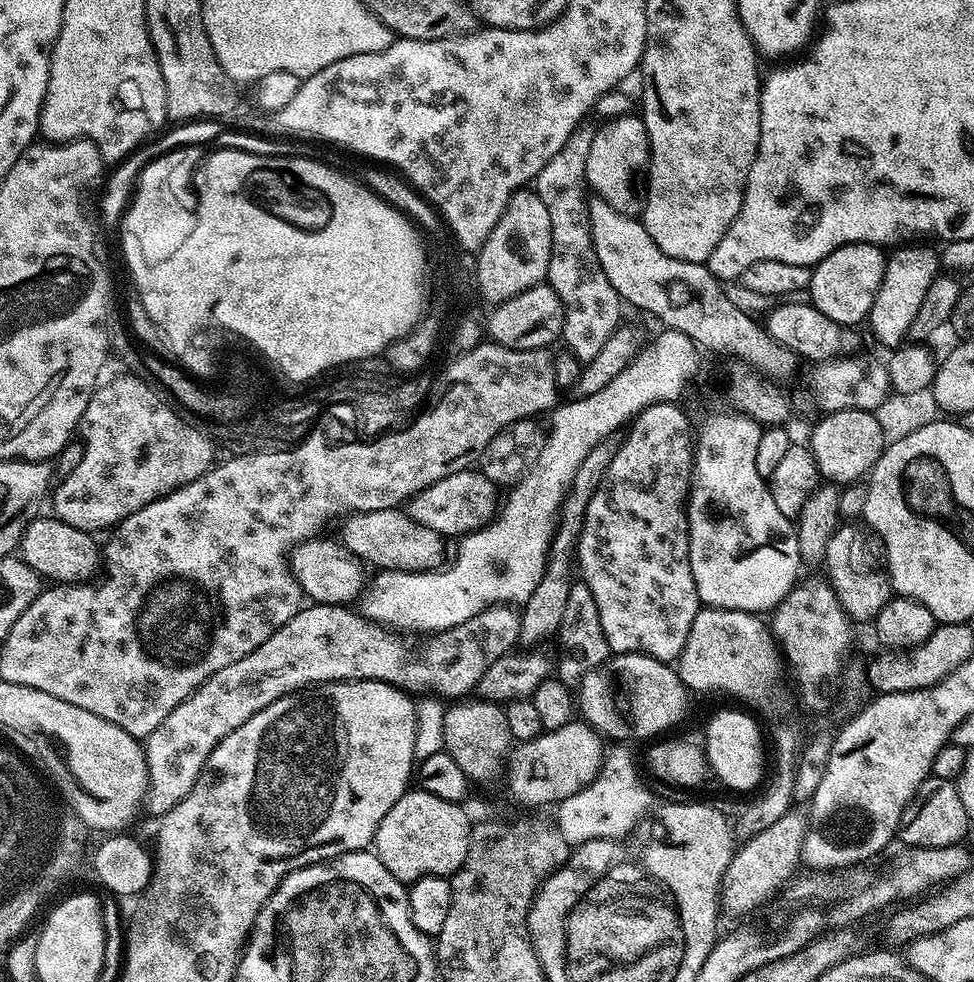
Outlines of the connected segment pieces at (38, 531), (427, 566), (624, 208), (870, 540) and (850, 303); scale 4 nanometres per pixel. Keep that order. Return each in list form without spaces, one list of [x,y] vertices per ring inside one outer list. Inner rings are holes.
[[[37,518],[26,526],[24,537],[20,540],[18,555],[45,581],[57,580],[60,584],[71,586],[82,584],[93,579],[96,567],[101,567],[102,552],[96,549],[96,536],[75,528],[55,518]]]
[[[400,508],[370,510],[349,515],[343,521],[342,543],[352,553],[363,560],[365,565],[385,572],[434,572],[445,567],[445,537],[440,536],[430,526],[416,522]]]
[[[636,114],[614,116],[601,124],[604,125],[597,127],[592,133],[590,154],[586,158],[584,179],[587,187],[610,206],[614,206],[614,210],[627,216],[639,217],[642,212],[642,192],[636,187],[639,184],[641,187],[650,155],[646,126]]]
[[[844,522],[839,525],[836,533],[830,538],[822,564],[824,568],[828,567],[827,583],[832,585],[836,601],[840,603],[840,609],[846,613],[849,621],[875,621],[882,606],[886,606],[886,602],[894,595],[885,565],[882,563],[880,538],[859,523]]]
[[[844,244],[838,250],[826,254],[826,258],[819,260],[811,269],[812,278],[806,289],[807,295],[812,295],[809,296],[810,302],[822,310],[826,318],[834,318],[834,322],[856,326],[859,320],[867,321],[871,307],[874,306],[875,295],[882,286],[885,259],[885,249],[878,244]]]

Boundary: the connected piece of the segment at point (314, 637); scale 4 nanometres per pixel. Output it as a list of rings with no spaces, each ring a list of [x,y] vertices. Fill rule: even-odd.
[[[315,602],[301,607],[300,612],[294,614],[286,626],[274,630],[274,634],[262,642],[262,646],[250,650],[246,658],[238,658],[238,662],[230,662],[230,666],[210,674],[202,686],[195,688],[183,702],[174,706],[174,710],[170,710],[170,714],[166,714],[166,718],[162,718],[162,722],[158,722],[155,730],[143,741],[148,767],[146,808],[153,812],[153,817],[165,816],[174,810],[174,806],[178,806],[178,802],[182,802],[182,798],[186,798],[186,794],[190,794],[190,790],[194,790],[194,782],[198,782],[204,763],[210,758],[214,746],[226,738],[226,734],[238,730],[242,722],[250,722],[258,710],[270,706],[270,702],[278,702],[278,698],[317,684],[335,684],[337,680],[377,680],[383,684],[393,684],[409,694],[429,692],[432,696],[464,698],[469,695],[468,691],[471,693],[475,689],[482,674],[486,674],[486,670],[490,670],[498,658],[509,655],[520,639],[519,615],[508,606],[488,608],[458,626],[417,639],[420,640],[417,644],[411,644],[407,635],[379,624],[365,616],[363,611],[356,609],[355,612],[354,609],[342,604]]]

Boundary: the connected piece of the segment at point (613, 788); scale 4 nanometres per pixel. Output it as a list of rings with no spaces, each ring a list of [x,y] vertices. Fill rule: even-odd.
[[[628,746],[612,747],[607,749],[604,765],[600,767],[600,774],[594,778],[594,782],[590,782],[582,790],[578,790],[578,794],[570,794],[570,798],[563,800],[555,809],[555,827],[560,829],[562,838],[566,838],[566,842],[570,846],[579,846],[591,840],[623,841],[631,835],[640,820],[649,815],[650,809],[653,807],[652,792],[644,785],[644,780],[640,777],[639,770],[636,769],[636,760],[632,757],[631,750],[628,749]]]

